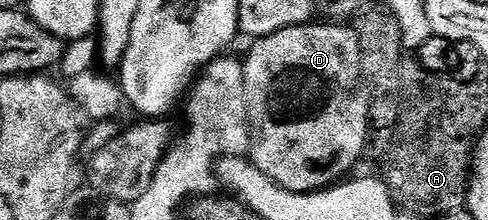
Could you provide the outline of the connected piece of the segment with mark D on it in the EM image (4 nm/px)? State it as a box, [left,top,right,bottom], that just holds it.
[242,23,372,193]

